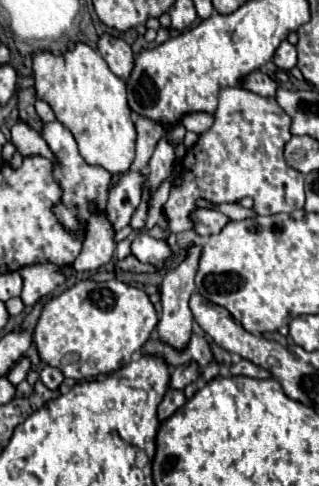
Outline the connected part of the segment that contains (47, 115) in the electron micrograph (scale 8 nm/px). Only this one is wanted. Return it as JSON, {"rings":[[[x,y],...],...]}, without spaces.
{"rings":[[[36,99],[36,113],[40,115],[42,121],[54,121],[56,119],[52,107],[46,101],[42,101],[42,99]]]}

